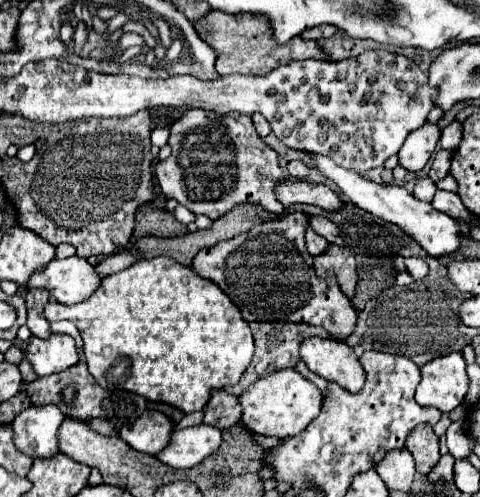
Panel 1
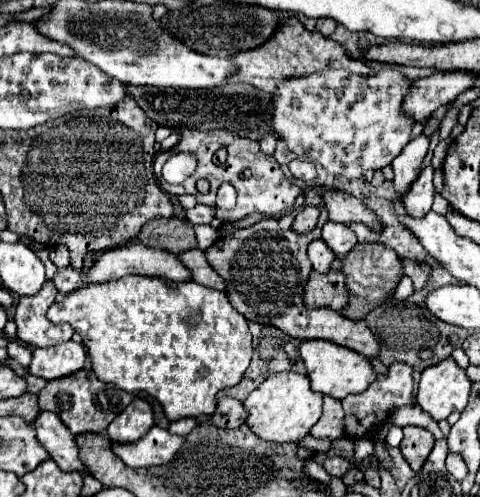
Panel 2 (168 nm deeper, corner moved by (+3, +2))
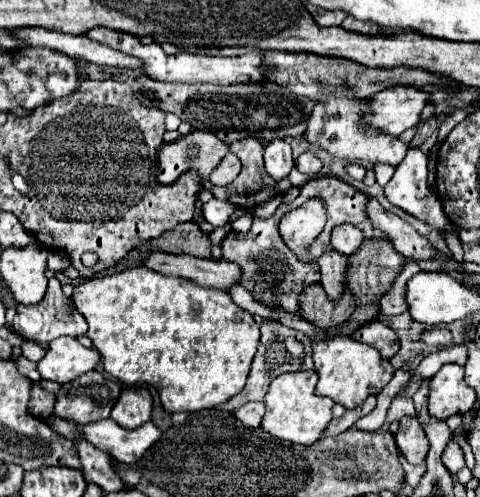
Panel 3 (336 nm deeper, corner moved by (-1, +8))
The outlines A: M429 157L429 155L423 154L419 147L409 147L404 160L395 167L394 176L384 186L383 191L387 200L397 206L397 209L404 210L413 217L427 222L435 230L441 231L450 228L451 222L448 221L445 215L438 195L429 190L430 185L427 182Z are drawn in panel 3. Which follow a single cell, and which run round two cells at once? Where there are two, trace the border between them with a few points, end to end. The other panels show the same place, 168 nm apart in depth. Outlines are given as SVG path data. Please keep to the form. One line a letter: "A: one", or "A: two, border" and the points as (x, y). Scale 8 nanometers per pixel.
A: one

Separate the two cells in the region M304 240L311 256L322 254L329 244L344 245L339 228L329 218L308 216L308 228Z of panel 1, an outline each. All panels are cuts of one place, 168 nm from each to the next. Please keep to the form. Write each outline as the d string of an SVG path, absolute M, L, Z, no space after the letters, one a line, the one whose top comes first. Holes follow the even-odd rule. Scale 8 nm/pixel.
M309 215L308 227L312 228L317 234L323 236L323 238L329 241L330 244L344 245L339 228L327 217L321 215Z
M310 227L306 230L304 240L309 254L314 257L322 254L330 244L329 241L324 239L320 234L317 234L317 232L314 232Z

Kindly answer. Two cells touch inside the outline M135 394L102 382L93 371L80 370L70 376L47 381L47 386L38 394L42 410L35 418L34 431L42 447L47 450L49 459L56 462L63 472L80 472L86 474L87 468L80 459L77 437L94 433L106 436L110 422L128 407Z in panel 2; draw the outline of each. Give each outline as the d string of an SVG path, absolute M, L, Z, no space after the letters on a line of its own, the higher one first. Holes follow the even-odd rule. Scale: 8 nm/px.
M84 369L64 378L47 381L47 386L38 394L40 408L57 414L60 421L77 437L86 433L106 436L110 422L120 415L134 398L135 394L102 382L93 371Z
M41 412L35 418L34 431L49 459L56 462L63 472L86 474L87 468L80 459L77 436L52 412Z

